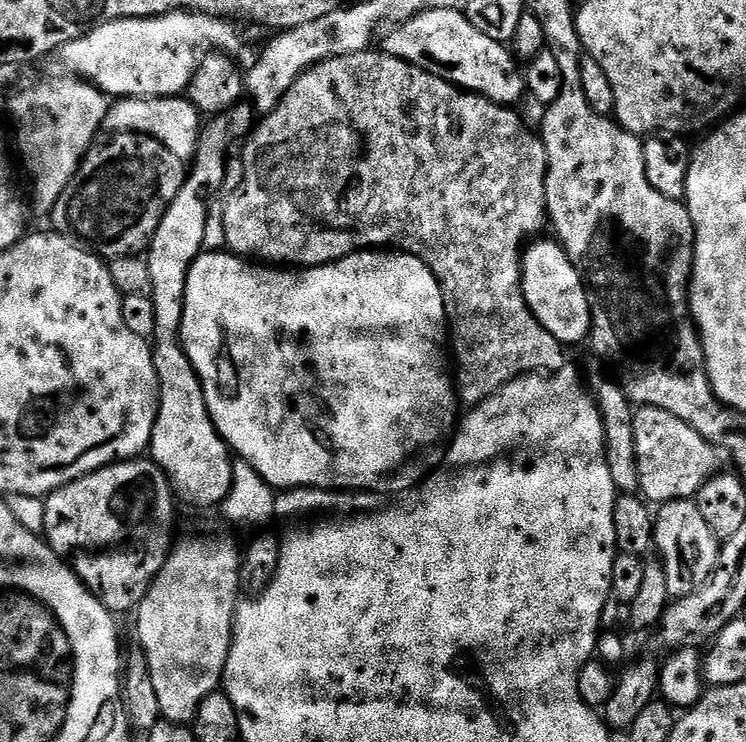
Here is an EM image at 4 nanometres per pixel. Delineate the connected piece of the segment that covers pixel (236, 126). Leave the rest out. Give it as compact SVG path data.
M236 115L214 116L203 125L200 145L196 148L194 163L191 165L193 168L190 168L190 171L185 175L184 183L181 184L174 202L166 210L166 214L162 218L162 222L152 239L152 244L146 253L146 259L150 266L150 278L152 279L151 298L154 302L154 318L156 319L156 335L152 357L154 358L154 370L158 374L158 382L160 383L160 408L156 412L156 421L152 431L150 458L168 476L168 481L172 484L172 490L177 501L181 505L189 504L192 508L219 509L230 494L230 486L232 485L234 456L228 447L228 443L216 433L216 427L206 406L204 388L200 385L198 374L180 342L180 323L184 313L184 291L188 281L188 271L205 247L204 235L208 232L208 203L211 202L212 195L224 184L224 163L228 160L228 151L231 150L232 143L240 139L243 141L249 135L254 124L253 120L242 119Z

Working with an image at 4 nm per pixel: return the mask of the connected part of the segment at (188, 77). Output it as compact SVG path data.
M171 12L165 16L155 16L154 18L146 18L145 20L115 20L114 22L106 22L102 26L98 26L94 30L90 30L82 38L78 38L74 42L65 44L59 49L58 57L69 68L73 77L87 82L93 88L97 88L99 92L103 92L109 98L123 98L133 96L134 98L142 98L143 100L157 100L160 96L179 96L187 93L188 84L192 80L192 76L196 73L196 65L198 57L201 54L216 53L216 54L233 54L240 48L240 32L236 28L237 25L230 20L219 20L217 16L203 16L200 12Z

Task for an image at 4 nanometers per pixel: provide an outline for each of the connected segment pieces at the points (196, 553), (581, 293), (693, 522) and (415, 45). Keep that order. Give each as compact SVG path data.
M184 536L175 541L162 570L153 578L140 607L135 609L138 647L146 654L150 679L158 694L163 719L171 724L187 725L196 719L196 711L211 692L221 687L226 658L232 645L232 623L236 617L240 591L241 545L228 536Z
M537 239L524 249L520 265L520 285L524 291L524 297L541 326L550 334L554 334L554 338L558 338L561 344L571 346L571 344L580 344L583 340L585 343L592 331L592 308L588 304L588 289L585 288L584 281L580 279L580 271L572 265L570 258L564 252L564 247L555 239L544 239Z
M695 499L672 500L669 504L659 505L655 509L656 522L655 551L666 570L666 586L669 597L679 598L697 592L700 587L712 579L716 563L720 560L721 541L706 526L702 514L698 511Z
M461 9L426 10L404 24L395 25L384 38L382 51L386 55L404 60L455 88L505 106L519 105L520 95L525 95L524 73L517 57L501 41L482 34Z

